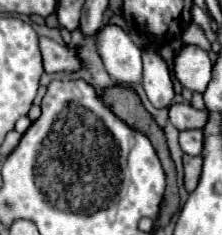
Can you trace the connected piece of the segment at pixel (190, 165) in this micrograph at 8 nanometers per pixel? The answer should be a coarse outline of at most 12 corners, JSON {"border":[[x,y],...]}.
{"border":[[183,157],[187,193],[197,187],[203,157]]}

